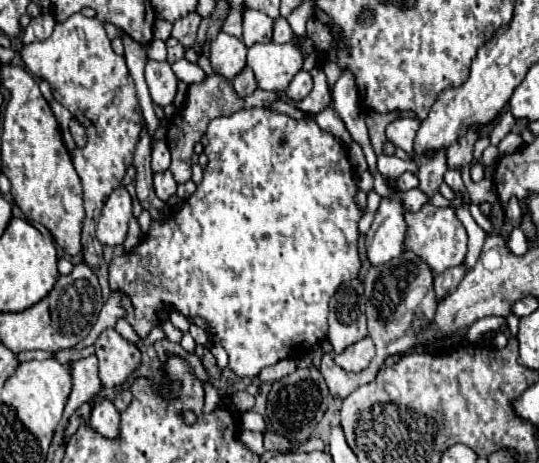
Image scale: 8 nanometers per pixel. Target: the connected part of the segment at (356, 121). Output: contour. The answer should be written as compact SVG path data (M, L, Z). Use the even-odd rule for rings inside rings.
M345 69L343 75L339 77L339 81L333 87L333 107L335 111L341 115L347 131L351 133L351 137L363 147L365 159L369 163L369 171L371 175L375 175L377 171L377 157L375 151L371 149L369 143L369 135L367 135L367 125L363 115L359 113L359 95L357 95L357 87L355 87L355 77L351 73L351 69Z

